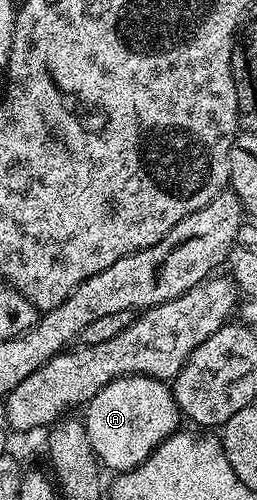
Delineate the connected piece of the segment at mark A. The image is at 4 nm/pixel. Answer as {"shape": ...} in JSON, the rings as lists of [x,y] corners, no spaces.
{"shape":[[[122,377],[97,391],[93,399],[85,406],[85,424],[89,443],[93,447],[100,466],[104,470],[112,469],[112,474],[127,473],[130,469],[136,469],[139,465],[153,455],[153,451],[167,437],[172,437],[180,428],[181,414],[175,397],[171,394],[171,385],[165,381],[158,381],[156,377]]]}

